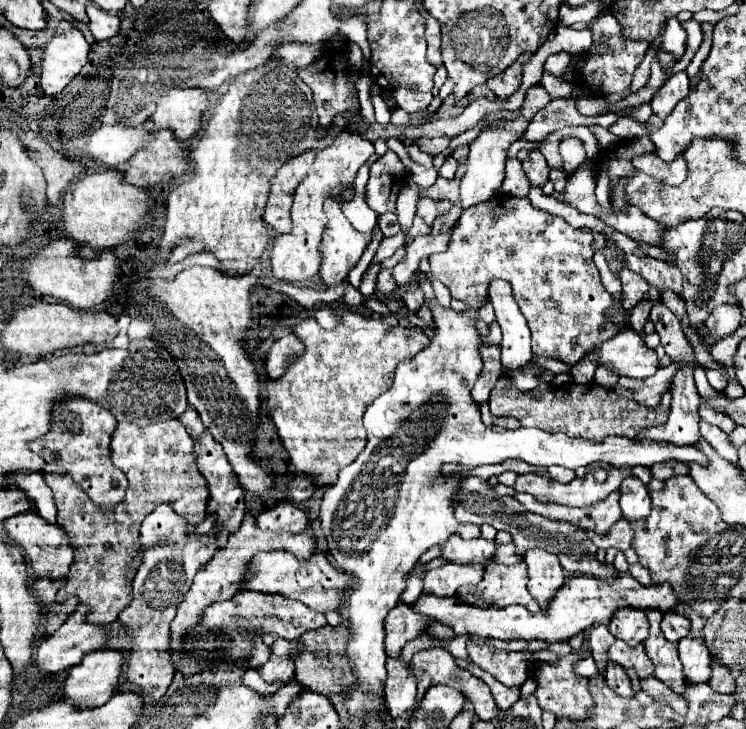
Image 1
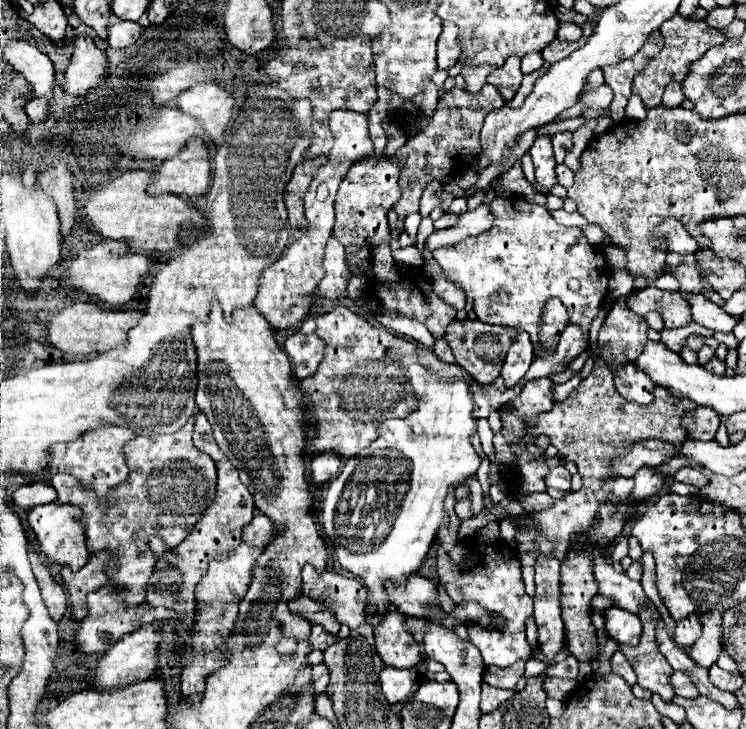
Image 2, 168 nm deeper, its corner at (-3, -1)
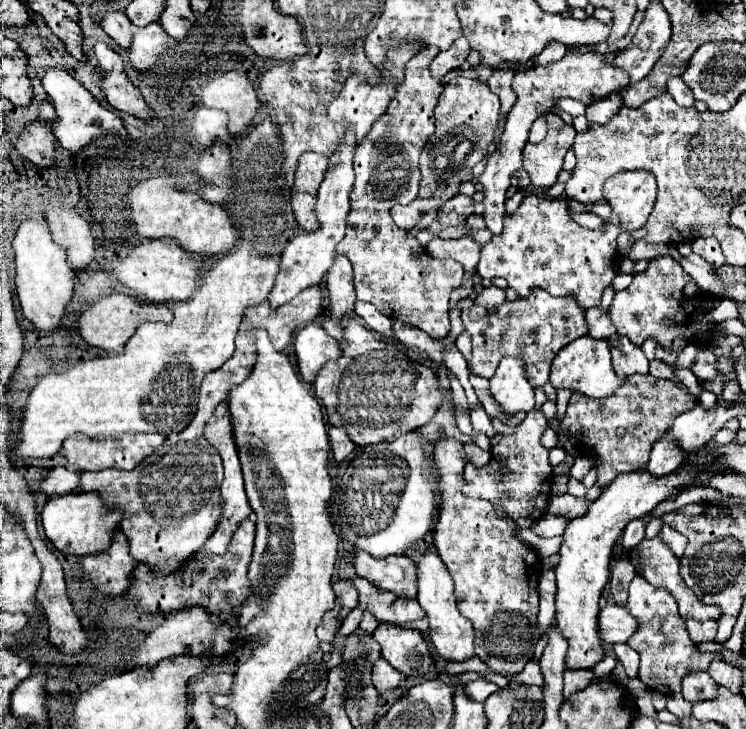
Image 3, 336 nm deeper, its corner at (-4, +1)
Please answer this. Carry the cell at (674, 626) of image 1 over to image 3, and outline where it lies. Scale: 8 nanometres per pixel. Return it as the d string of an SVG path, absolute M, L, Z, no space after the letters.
M685 620L685 626L687 626L687 632L689 632L689 638L691 638L695 644L713 640L713 638L715 638L715 632L717 632L717 622L715 622L715 620L705 620L705 622Z

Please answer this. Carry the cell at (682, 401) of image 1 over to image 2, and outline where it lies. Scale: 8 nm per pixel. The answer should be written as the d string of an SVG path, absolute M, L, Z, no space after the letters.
M698 406L692 414L686 414L682 418L682 426L696 440L714 440L720 426L720 416L708 406Z

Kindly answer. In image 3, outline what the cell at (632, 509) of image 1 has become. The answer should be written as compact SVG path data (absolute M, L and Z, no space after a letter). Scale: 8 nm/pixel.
M663 436L661 440L657 440L653 444L649 464L647 464L647 472L655 478L669 476L679 468L681 462L683 462L681 450L677 450L677 446L673 446L673 442L669 442L669 438Z

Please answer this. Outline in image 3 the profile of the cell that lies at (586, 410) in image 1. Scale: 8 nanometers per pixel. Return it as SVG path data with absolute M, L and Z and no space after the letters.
M637 378L637 382L625 382L613 396L589 398L581 392L573 392L563 418L555 416L549 420L553 432L567 432L587 456L595 460L595 466L605 466L605 480L597 480L595 486L601 490L609 486L619 474L637 472L649 462L651 446L665 434L673 424L673 418L693 410L697 406L697 396L681 388L673 380L663 378Z

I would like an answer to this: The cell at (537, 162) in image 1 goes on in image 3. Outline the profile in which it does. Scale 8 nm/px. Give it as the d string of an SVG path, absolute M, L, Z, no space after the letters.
M557 114L547 116L547 136L539 144L527 142L525 148L523 148L523 170L531 176L533 186L549 188L549 186L553 186L557 182L557 174L563 168L563 156L573 146L573 138L575 138L573 126L565 124Z

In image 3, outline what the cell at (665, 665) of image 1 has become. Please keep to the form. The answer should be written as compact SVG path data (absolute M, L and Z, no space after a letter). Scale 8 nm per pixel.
M691 672L683 678L683 698L689 702L697 700L709 700L715 698L717 694L717 684L707 672Z

